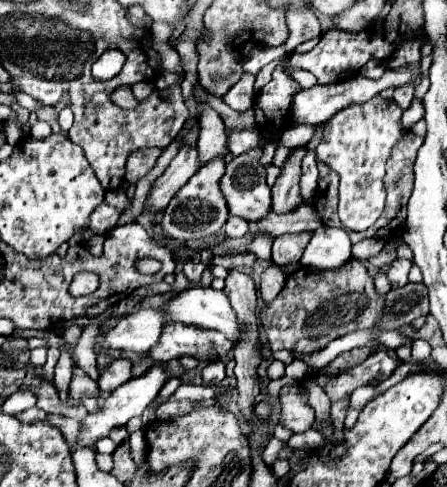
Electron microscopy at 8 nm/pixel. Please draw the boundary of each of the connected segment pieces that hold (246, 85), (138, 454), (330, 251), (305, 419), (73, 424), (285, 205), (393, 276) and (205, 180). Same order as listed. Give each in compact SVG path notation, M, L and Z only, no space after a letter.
M243 74L241 80L223 96L225 104L231 106L235 112L251 110L251 108L253 108L253 96L255 96L253 82L255 82L255 76Z
M138 430L132 433L129 437L129 444L133 459L137 464L140 464L143 461L146 450L144 432L142 430Z
M321 226L313 232L309 246L301 258L303 266L333 270L351 258L351 240L343 228Z
M283 386L279 392L281 400L281 418L279 422L291 432L305 432L315 422L313 408L302 399L301 386Z
M48 415L47 420L52 426L61 430L70 448L76 445L77 436L81 430L81 425L78 421L58 415Z
M295 148L287 164L283 166L281 176L277 178L273 190L273 212L275 214L287 214L301 206L301 194L299 194L299 176L301 176L301 158L305 152L301 148Z
M397 258L389 266L389 270L385 270L385 274L387 274L389 282L391 282L391 288L401 288L401 286L407 284L407 274L409 274L411 266L413 266L413 262L409 262L405 258Z
M213 160L207 166L203 166L197 174L193 174L189 178L189 182L171 198L165 214L163 214L163 234L167 234L173 240L205 240L213 234L217 234L221 230L221 226L227 222L229 218L229 210L227 210L227 202L221 194L219 188L219 180L225 172L225 164L223 160Z

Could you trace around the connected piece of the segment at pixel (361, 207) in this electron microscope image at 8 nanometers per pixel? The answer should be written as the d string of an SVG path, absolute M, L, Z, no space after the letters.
M375 96L367 104L355 104L341 110L323 130L323 138L317 146L317 158L341 176L339 218L347 230L363 232L371 228L383 212L385 162L403 133L403 126L399 126L402 113L395 100Z

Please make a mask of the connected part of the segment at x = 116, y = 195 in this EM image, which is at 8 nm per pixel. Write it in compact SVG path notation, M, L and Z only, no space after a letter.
M107 192L105 194L105 202L119 208L121 212L125 212L131 206L131 200L125 196L125 192Z

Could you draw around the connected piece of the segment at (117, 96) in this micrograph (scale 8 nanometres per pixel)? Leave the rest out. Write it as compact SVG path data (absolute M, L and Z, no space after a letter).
M119 86L119 90L113 90L111 94L111 102L121 106L121 108L135 108L139 102L135 100L133 92L129 86Z

